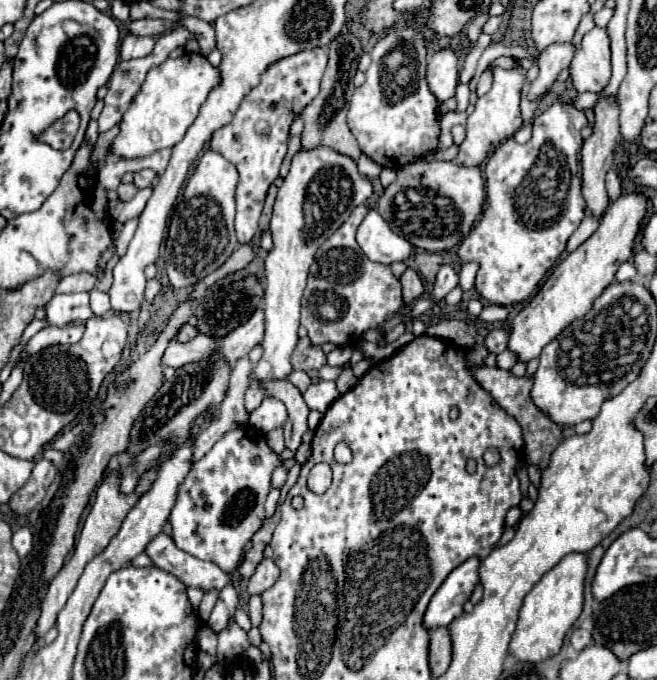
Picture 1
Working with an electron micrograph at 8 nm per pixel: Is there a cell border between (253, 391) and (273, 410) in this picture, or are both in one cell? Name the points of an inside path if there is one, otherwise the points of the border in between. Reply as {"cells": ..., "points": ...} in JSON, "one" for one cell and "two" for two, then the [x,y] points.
{"cells":"two","points":[[250,415],[263,402],[263,399],[265,399],[265,397],[268,396]]}

